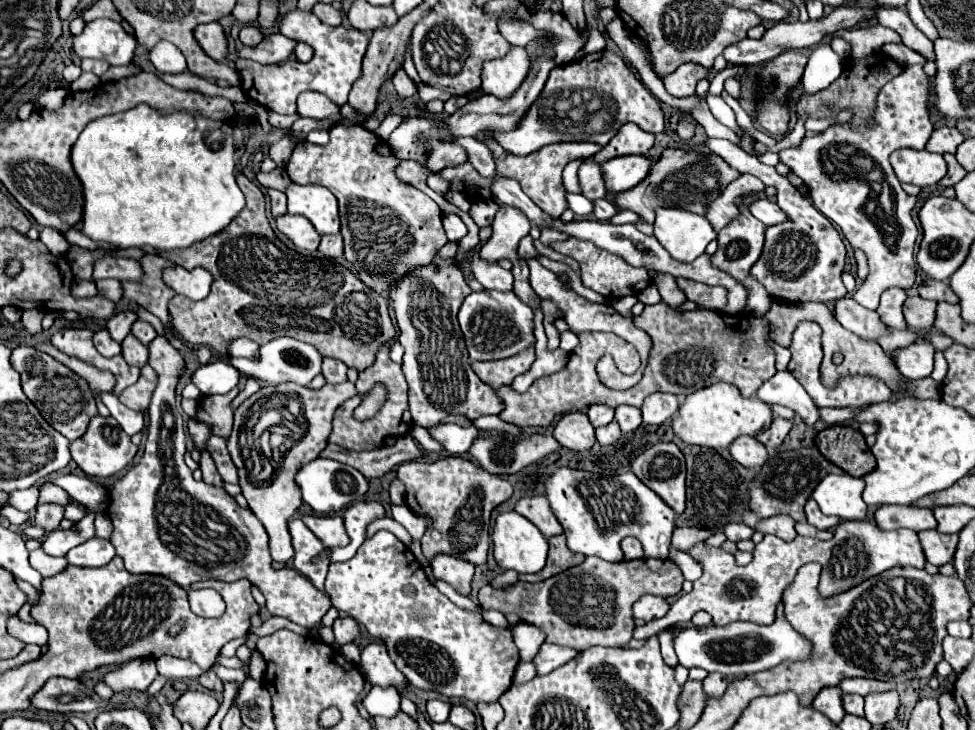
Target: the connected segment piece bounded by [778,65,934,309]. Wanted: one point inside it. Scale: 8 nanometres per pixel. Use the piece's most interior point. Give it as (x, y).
(846, 169)

